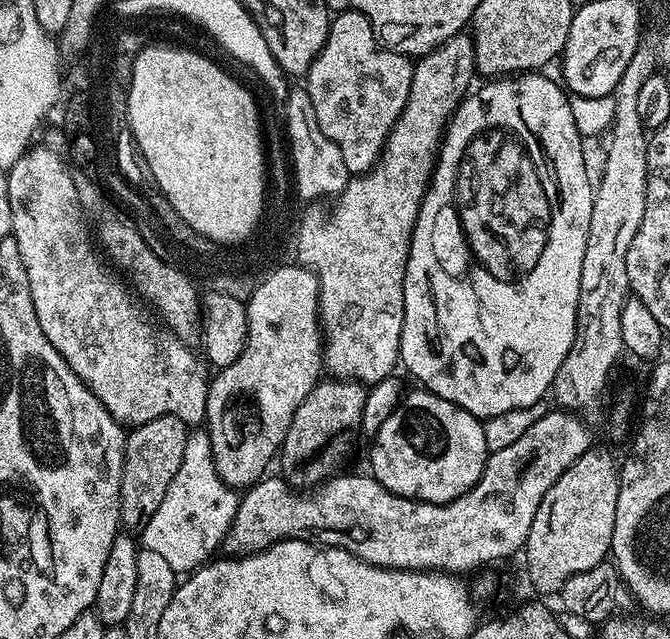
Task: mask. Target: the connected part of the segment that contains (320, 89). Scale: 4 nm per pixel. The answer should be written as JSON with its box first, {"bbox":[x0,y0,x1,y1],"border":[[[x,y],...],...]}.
{"bbox":[306,10,413,174],"border":[[[340,10],[331,17],[326,46],[322,46],[318,58],[314,58],[310,66],[306,87],[310,94],[310,102],[314,102],[314,114],[318,118],[318,126],[322,126],[322,134],[326,134],[326,138],[330,138],[334,146],[338,146],[338,151],[342,154],[342,162],[346,162],[346,170],[349,174],[369,172],[379,160],[390,130],[398,122],[410,98],[413,67],[413,61],[409,57],[390,52],[377,44],[370,22],[362,13]]]}

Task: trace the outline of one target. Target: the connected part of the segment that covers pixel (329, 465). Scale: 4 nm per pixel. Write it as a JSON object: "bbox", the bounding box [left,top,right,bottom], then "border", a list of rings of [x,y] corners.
{"bbox":[278,378,368,490],"border":[[[324,378],[302,398],[302,406],[294,410],[290,430],[278,453],[279,471],[297,490],[312,490],[323,485],[337,471],[340,459],[351,442],[352,428],[360,428],[366,406],[368,388],[351,378]]]}

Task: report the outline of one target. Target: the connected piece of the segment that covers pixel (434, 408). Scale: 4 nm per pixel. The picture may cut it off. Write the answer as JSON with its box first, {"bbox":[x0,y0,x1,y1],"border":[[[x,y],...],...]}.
{"bbox":[371,390,490,504],"border":[[[427,390],[412,392],[403,397],[395,410],[382,422],[374,434],[376,445],[372,448],[371,475],[386,490],[411,500],[425,500],[431,504],[445,504],[466,494],[478,482],[484,463],[490,455],[484,425],[475,416],[462,410],[454,402],[446,402]]]}

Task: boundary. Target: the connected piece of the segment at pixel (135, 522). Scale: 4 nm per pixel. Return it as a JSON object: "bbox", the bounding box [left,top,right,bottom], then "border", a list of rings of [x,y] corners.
{"bbox":[120,416,189,530],"border":[[[159,416],[145,424],[137,424],[127,433],[124,442],[124,469],[122,470],[122,486],[120,487],[120,523],[128,530],[143,530],[146,522],[154,518],[154,510],[166,495],[166,489],[174,474],[178,474],[178,466],[182,466],[182,454],[186,454],[189,425],[182,423],[176,416]]]}

